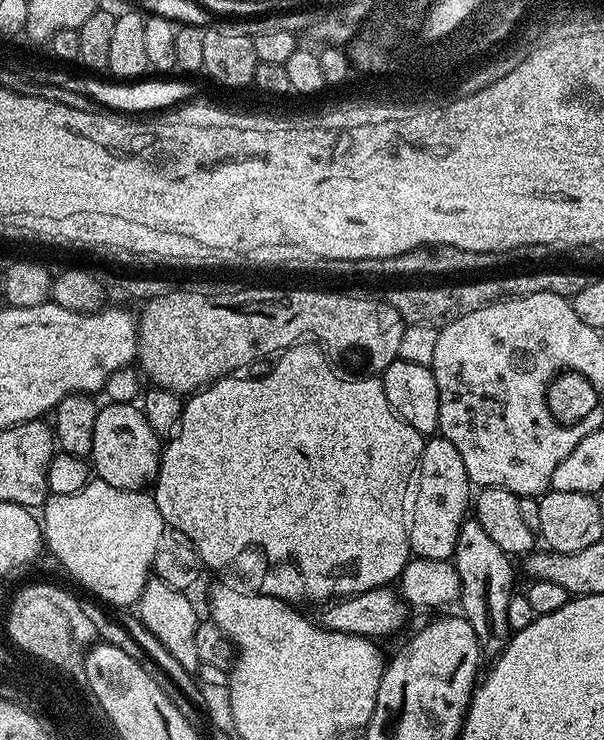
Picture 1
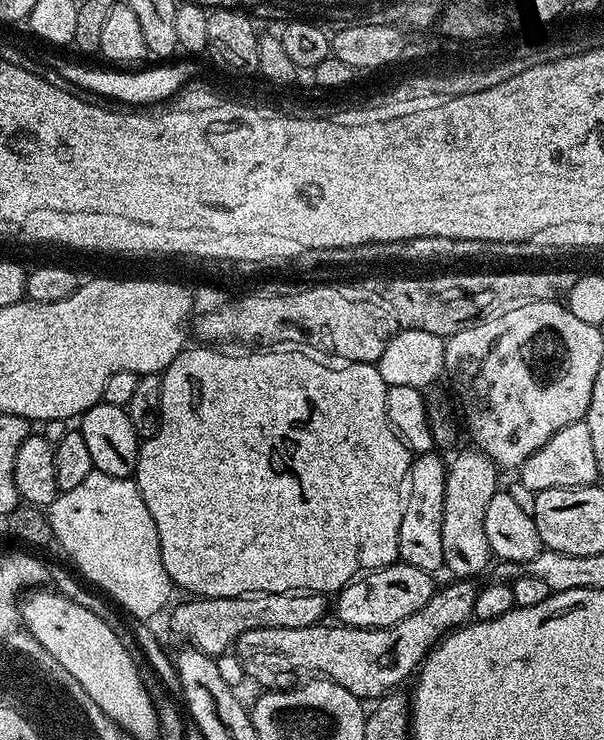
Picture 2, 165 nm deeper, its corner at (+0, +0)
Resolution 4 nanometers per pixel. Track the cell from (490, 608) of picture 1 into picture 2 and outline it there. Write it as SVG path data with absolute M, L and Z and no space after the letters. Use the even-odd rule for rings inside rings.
M471 450L460 452L448 464L448 477L446 478L446 494L444 495L444 509L442 510L442 554L444 555L444 568L452 571L456 578L476 578L476 575L493 563L494 557L490 550L490 541L486 538L486 506L490 506L490 498L498 490L496 463L485 452Z

